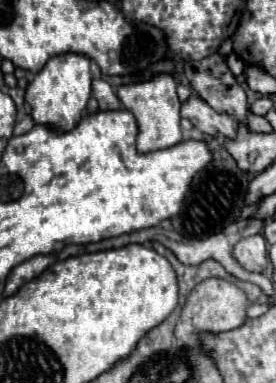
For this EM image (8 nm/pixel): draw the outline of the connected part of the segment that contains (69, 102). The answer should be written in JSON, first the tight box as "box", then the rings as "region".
{"box":[26,53,92,127],"region":[[[64,53],[48,59],[42,71],[36,73],[34,81],[26,89],[26,103],[32,107],[32,117],[36,123],[60,123],[60,127],[72,127],[80,115],[86,111],[90,99],[92,75],[90,59],[80,53]]]}

